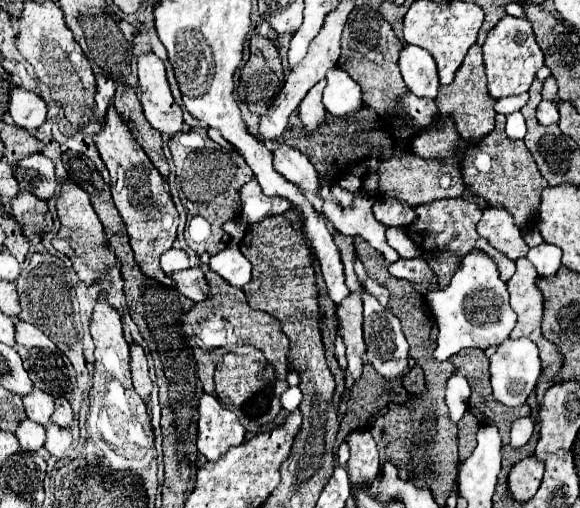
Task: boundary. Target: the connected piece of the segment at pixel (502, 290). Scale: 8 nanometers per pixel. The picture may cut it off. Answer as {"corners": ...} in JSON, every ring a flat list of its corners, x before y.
{"corners":[[476,249,474,253,468,253,460,261,460,267,454,273,448,287,430,291,426,295,426,301,440,329,434,359,446,361,450,355,464,347,488,349,492,345,500,345,516,325,516,313,512,313,508,299,510,297,506,291,506,283,498,277,498,269,492,263,492,259]]}

